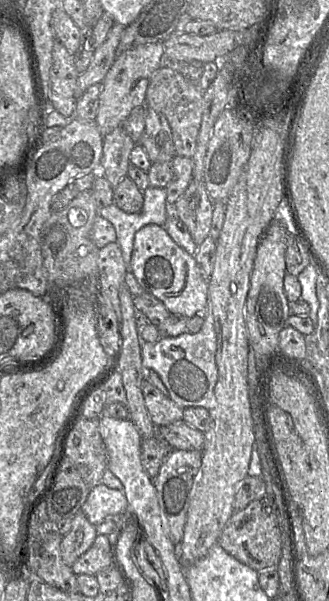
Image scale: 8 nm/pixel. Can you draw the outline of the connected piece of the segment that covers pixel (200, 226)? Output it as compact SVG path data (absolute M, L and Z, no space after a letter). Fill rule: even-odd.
M191 180L184 194L174 205L194 243L200 246L209 235L213 214L213 203L204 180Z

